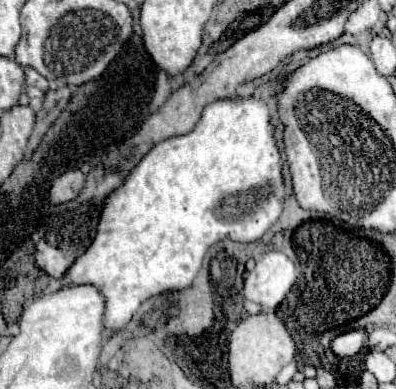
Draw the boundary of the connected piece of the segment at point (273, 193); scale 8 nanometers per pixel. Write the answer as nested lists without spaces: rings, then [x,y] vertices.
[[[253,96],[217,100],[205,106],[201,120],[189,134],[167,138],[153,146],[123,184],[105,198],[91,246],[69,266],[61,280],[65,286],[97,286],[105,300],[103,330],[115,334],[129,324],[131,316],[147,298],[167,290],[187,288],[201,270],[205,252],[215,242],[225,238],[237,242],[259,240],[279,218],[283,198],[281,160],[265,102]]]

